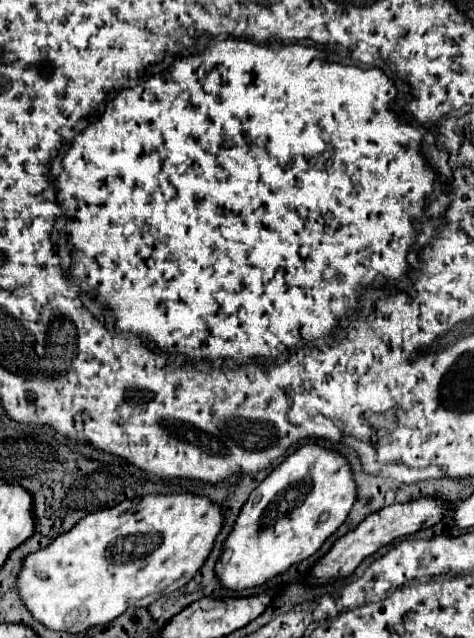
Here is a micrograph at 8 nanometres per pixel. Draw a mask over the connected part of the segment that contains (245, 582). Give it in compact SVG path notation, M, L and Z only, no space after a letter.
M315 443L299 447L253 489L247 503L243 505L237 523L223 545L223 555L215 565L219 583L223 583L227 589L247 589L263 585L271 577L285 573L291 565L311 557L325 543L325 539L337 531L337 527L347 519L355 501L357 483L347 457Z

